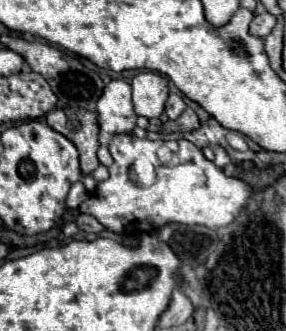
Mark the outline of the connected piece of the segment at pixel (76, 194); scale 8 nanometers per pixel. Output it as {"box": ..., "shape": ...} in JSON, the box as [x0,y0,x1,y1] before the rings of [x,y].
{"box":[67,181,87,207],"shape":[[[77,181],[77,183],[73,183],[71,185],[71,191],[69,191],[69,195],[67,195],[67,207],[79,207],[85,199],[87,199],[87,189],[83,187],[83,183],[81,181]]]}

